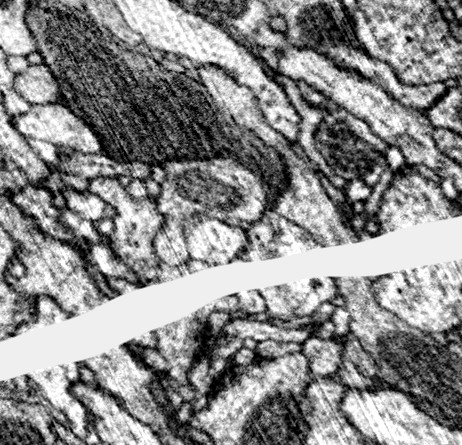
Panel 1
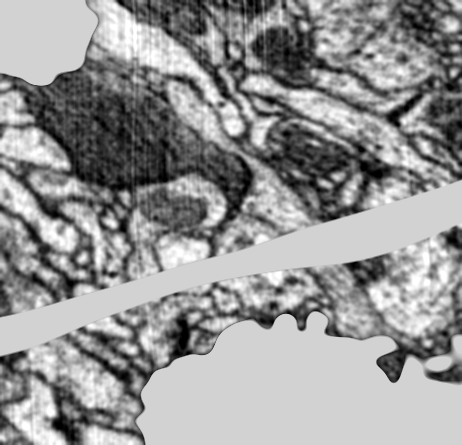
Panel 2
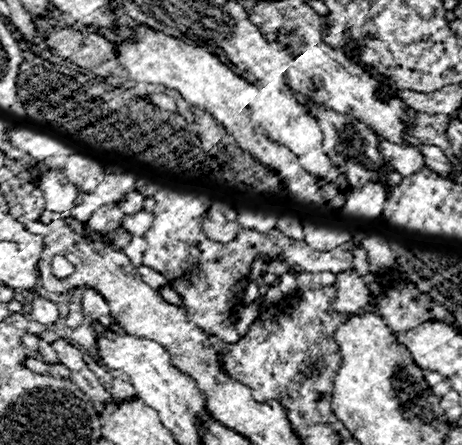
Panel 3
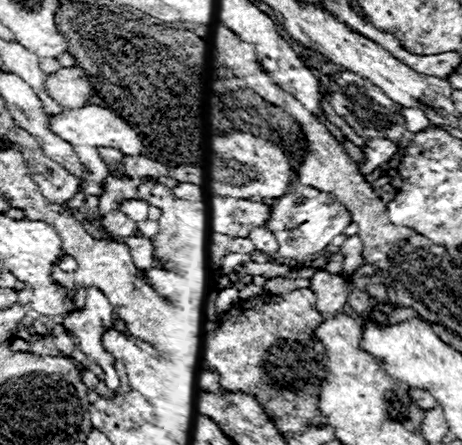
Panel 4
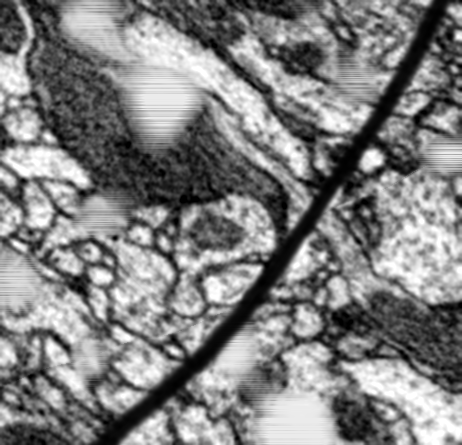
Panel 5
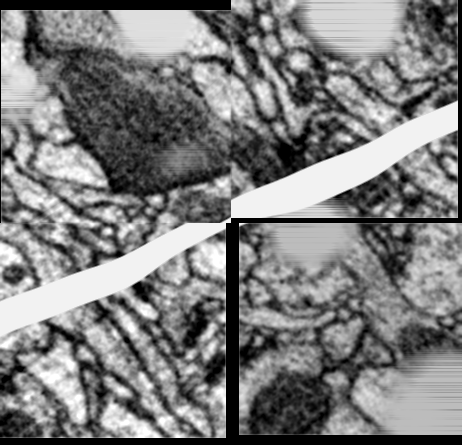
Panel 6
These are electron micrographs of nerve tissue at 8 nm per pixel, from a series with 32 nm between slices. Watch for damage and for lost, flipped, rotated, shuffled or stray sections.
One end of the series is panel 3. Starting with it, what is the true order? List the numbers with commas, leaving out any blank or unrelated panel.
3, 5, 4, 1, 2, 6

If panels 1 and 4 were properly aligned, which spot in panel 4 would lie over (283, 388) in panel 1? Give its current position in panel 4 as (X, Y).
(296, 328)

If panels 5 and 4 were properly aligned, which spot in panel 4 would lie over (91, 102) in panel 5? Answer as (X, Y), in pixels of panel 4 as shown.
(130, 60)

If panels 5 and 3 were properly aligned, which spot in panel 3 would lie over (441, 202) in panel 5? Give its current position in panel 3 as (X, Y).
(453, 210)

